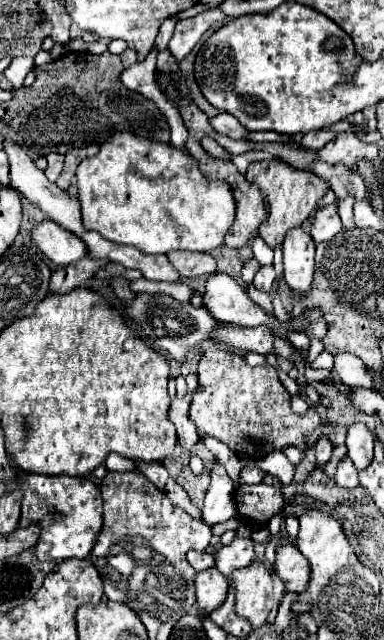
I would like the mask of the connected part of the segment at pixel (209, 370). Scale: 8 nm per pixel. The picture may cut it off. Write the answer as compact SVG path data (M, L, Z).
M209 349L199 361L199 387L193 393L189 419L195 423L201 439L211 435L223 441L231 451L257 461L287 445L305 451L305 435L319 425L319 415L315 411L295 415L289 399L291 395L279 381L275 367L251 367L241 355Z

